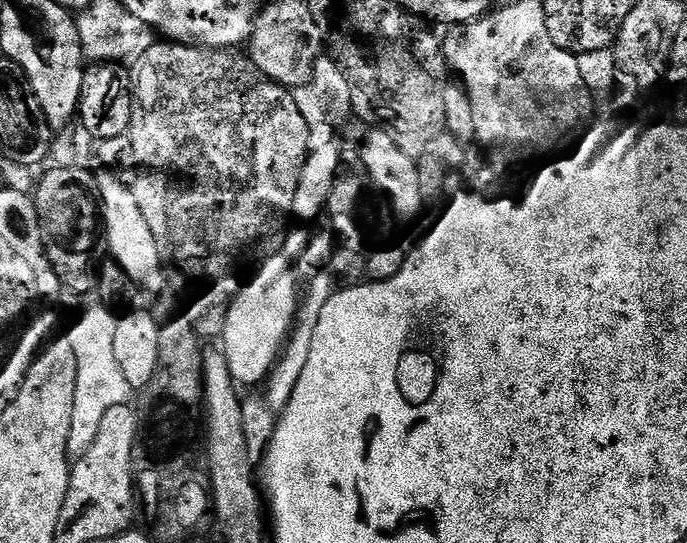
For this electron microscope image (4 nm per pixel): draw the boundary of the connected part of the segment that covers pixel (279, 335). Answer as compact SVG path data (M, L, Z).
M272 254L261 264L264 265L253 274L252 281L249 284L247 281L232 299L222 337L222 351L226 362L230 362L230 374L240 386L268 380L296 322L298 290L296 294L293 261L283 254Z

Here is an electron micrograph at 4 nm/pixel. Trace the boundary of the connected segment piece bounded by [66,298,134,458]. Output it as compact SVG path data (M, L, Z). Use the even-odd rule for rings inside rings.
M99 299L92 301L76 316L68 328L66 343L74 350L74 362L78 362L78 386L74 390L74 418L70 422L68 450L73 457L83 456L98 436L98 426L110 406L128 404L134 389L126 382L118 362L114 359L114 330L117 317Z

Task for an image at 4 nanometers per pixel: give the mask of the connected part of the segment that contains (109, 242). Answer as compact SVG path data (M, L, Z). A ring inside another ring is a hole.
M107 170L101 173L98 176L98 187L107 251L112 251L109 252L111 259L120 264L127 276L145 293L159 293L166 272L160 262L158 246L154 246L154 234L150 234L150 226L146 226L146 218L142 218L142 210L138 210L138 202L131 187L122 183L119 176Z

